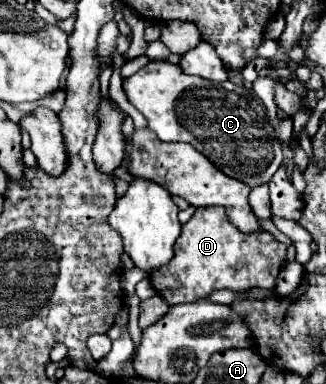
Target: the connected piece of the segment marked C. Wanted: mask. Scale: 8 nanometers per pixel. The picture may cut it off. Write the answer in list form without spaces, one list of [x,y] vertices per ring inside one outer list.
[[[149,62],[137,74],[123,80],[123,90],[129,102],[147,118],[149,128],[159,136],[159,140],[191,144],[195,150],[205,154],[223,174],[237,178],[251,188],[267,184],[283,162],[283,148],[275,136],[273,126],[267,120],[265,106],[243,84],[233,84],[233,82],[215,84],[185,74],[177,64]]]

